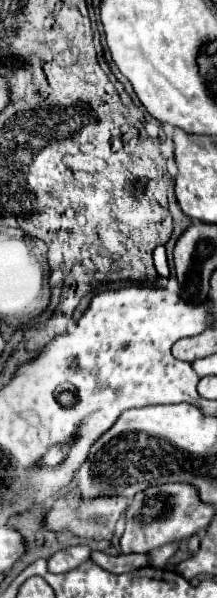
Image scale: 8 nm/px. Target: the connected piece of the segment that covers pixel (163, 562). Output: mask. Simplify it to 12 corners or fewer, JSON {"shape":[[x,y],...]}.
{"shape":[[168,543],[150,552],[151,566],[165,569],[180,543]]}

